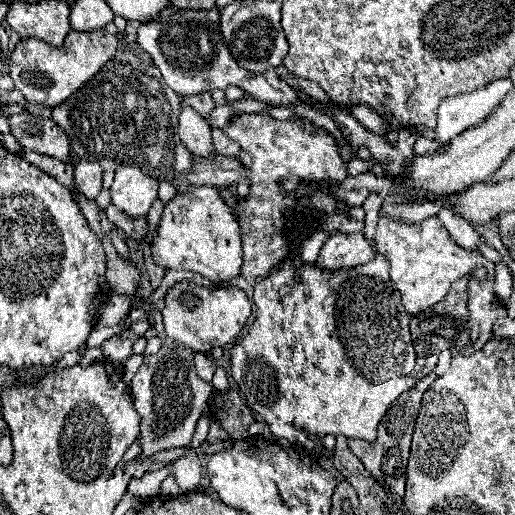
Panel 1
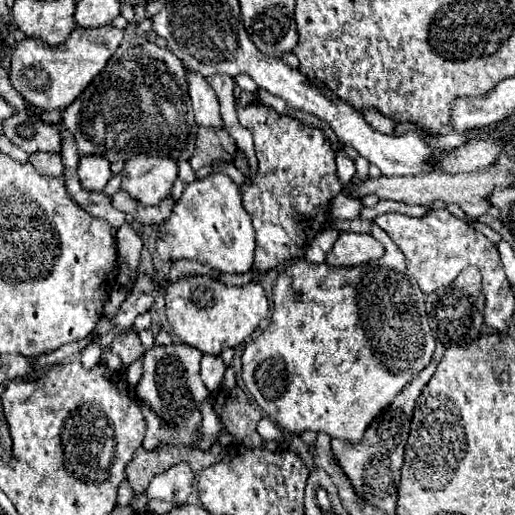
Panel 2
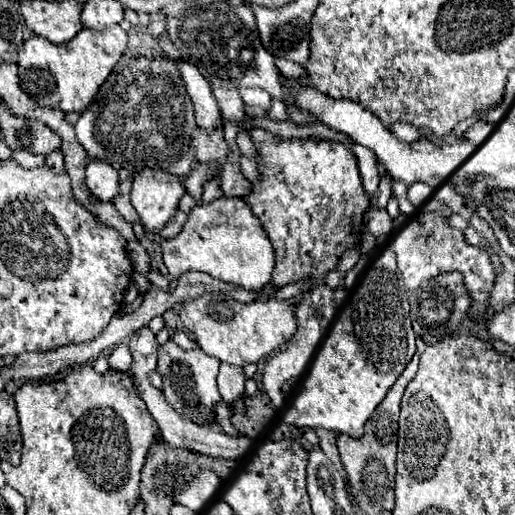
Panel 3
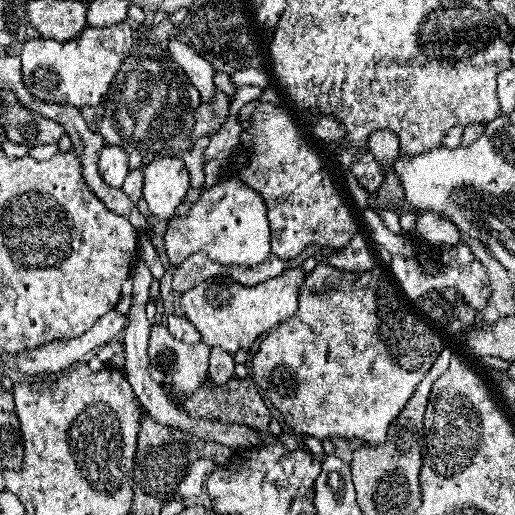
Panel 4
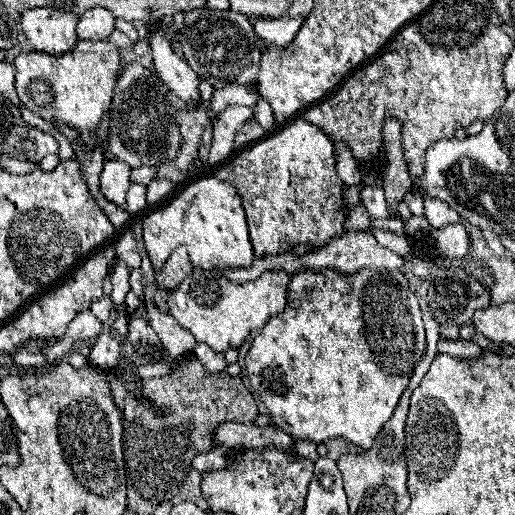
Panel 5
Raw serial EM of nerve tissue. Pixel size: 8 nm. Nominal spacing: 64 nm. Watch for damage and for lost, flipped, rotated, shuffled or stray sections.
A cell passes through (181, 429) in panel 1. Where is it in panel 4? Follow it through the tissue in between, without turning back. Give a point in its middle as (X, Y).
(188, 364)

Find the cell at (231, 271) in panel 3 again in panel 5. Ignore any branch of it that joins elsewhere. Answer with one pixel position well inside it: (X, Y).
(208, 217)

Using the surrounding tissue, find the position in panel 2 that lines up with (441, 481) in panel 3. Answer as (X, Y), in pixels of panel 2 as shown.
(459, 491)

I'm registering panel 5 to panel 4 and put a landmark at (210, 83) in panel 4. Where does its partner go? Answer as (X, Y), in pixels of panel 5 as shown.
(202, 100)

